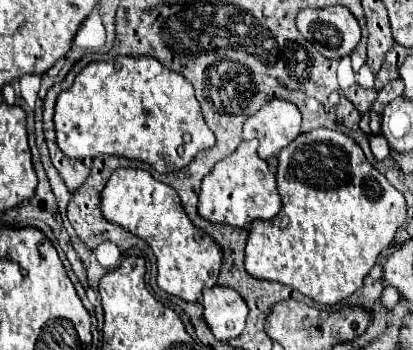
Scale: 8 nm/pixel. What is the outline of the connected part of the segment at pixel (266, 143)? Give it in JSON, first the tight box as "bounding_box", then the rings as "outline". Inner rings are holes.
{"bounding_box":[242,99,302,159],"outline":[[[270,99],[246,119],[242,127],[244,139],[258,139],[258,157],[268,159],[278,155],[300,133],[302,115],[298,107],[284,99]]]}

